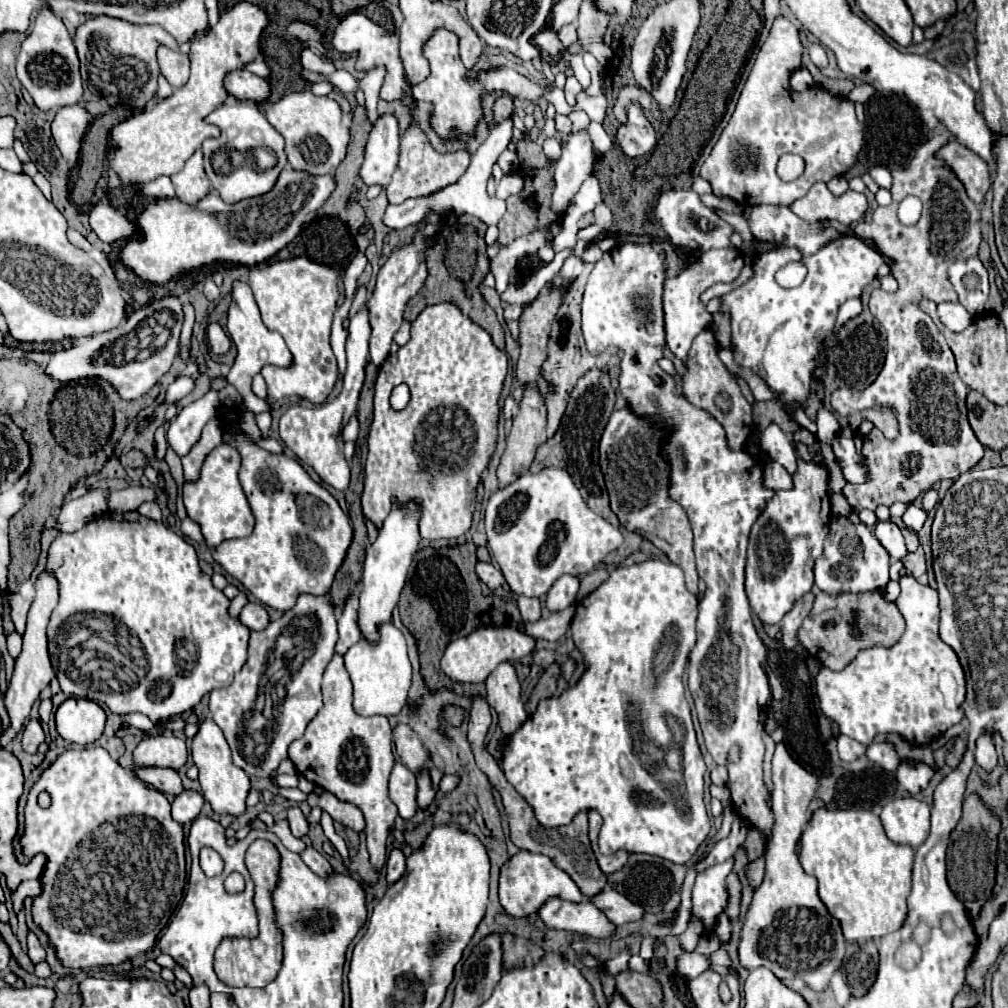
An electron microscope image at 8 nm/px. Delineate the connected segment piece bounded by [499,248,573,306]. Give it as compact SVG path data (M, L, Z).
M569 248L565 249L565 252L555 254L555 260L553 262L549 262L545 268L541 268L533 276L527 276L521 284L507 286L507 290L499 298L509 304L520 304L523 306L529 304L539 294L539 290L545 286L545 282L549 278L553 278L555 272L559 272L559 268L563 266L564 260L571 254L573 254L573 249L571 248L570 250Z

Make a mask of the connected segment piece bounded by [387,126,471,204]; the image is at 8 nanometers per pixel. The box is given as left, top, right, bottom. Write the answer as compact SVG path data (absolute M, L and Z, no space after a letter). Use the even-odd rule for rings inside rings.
M411 126L403 136L401 136L401 160L399 166L391 178L391 184L387 186L387 200L389 204L401 204L407 198L419 198L419 196L429 196L435 194L437 190L443 190L449 184L455 184L463 172L467 170L467 160L471 160L471 154L467 156L467 150L457 150L457 152L437 152L425 132L417 126Z

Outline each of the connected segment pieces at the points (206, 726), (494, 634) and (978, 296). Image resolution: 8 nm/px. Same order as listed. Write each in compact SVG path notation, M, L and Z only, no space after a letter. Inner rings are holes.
M205 720L199 724L199 732L193 738L193 750L191 752L193 752L195 766L199 768L199 782L201 782L203 796L211 804L211 808L217 814L231 814L231 816L245 814L245 810L247 810L245 798L247 798L247 792L251 788L251 782L249 782L247 774L231 762L229 744L227 744L221 728L215 722Z
M481 626L475 632L471 632L469 636L453 640L447 646L447 652L441 660L441 668L449 678L453 678L457 682L485 682L487 676L501 662L531 656L533 650L535 650L535 640L525 636L519 630L513 630L513 628L507 628L507 626Z
M979 258L959 260L949 266L949 280L959 296L959 302L967 308L969 314L979 316L985 310L989 296L989 278L987 268Z

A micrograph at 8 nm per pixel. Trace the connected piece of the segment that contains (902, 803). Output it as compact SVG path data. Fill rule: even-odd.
M899 798L883 806L881 822L895 844L917 848L929 834L929 806L917 798Z

